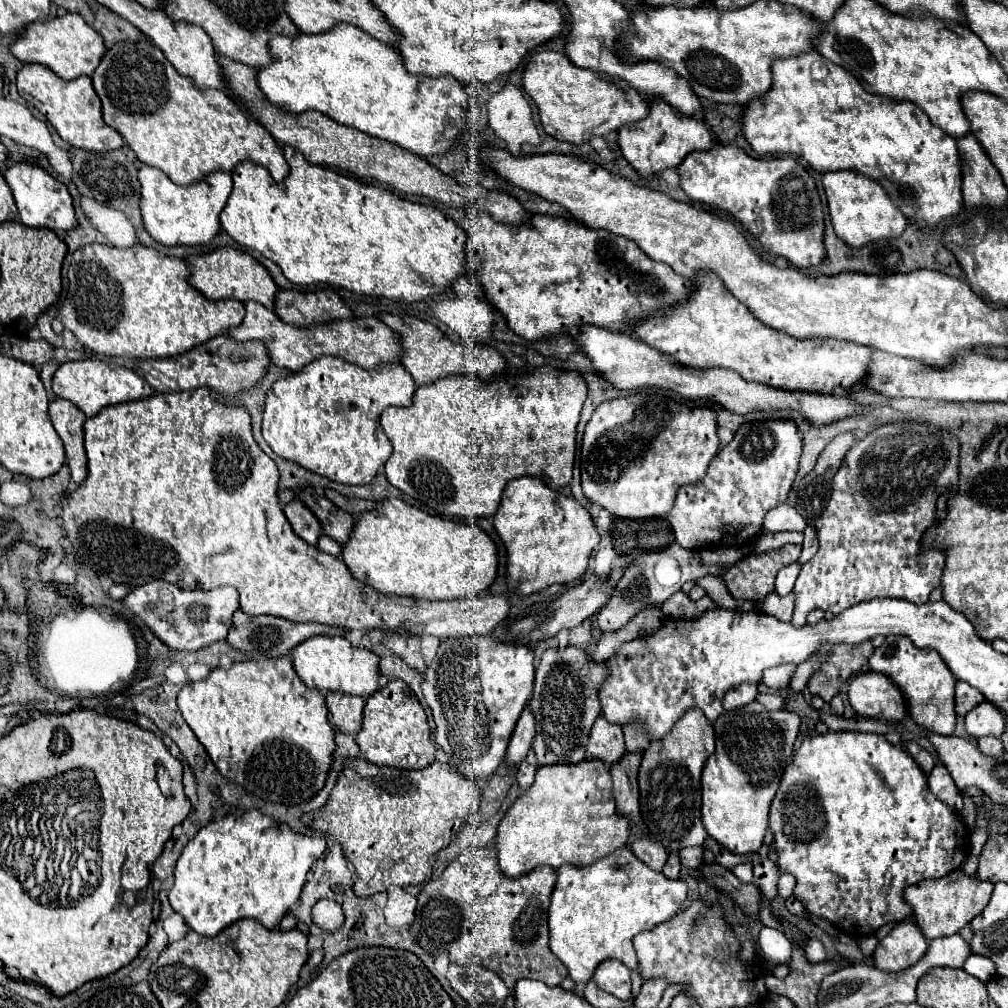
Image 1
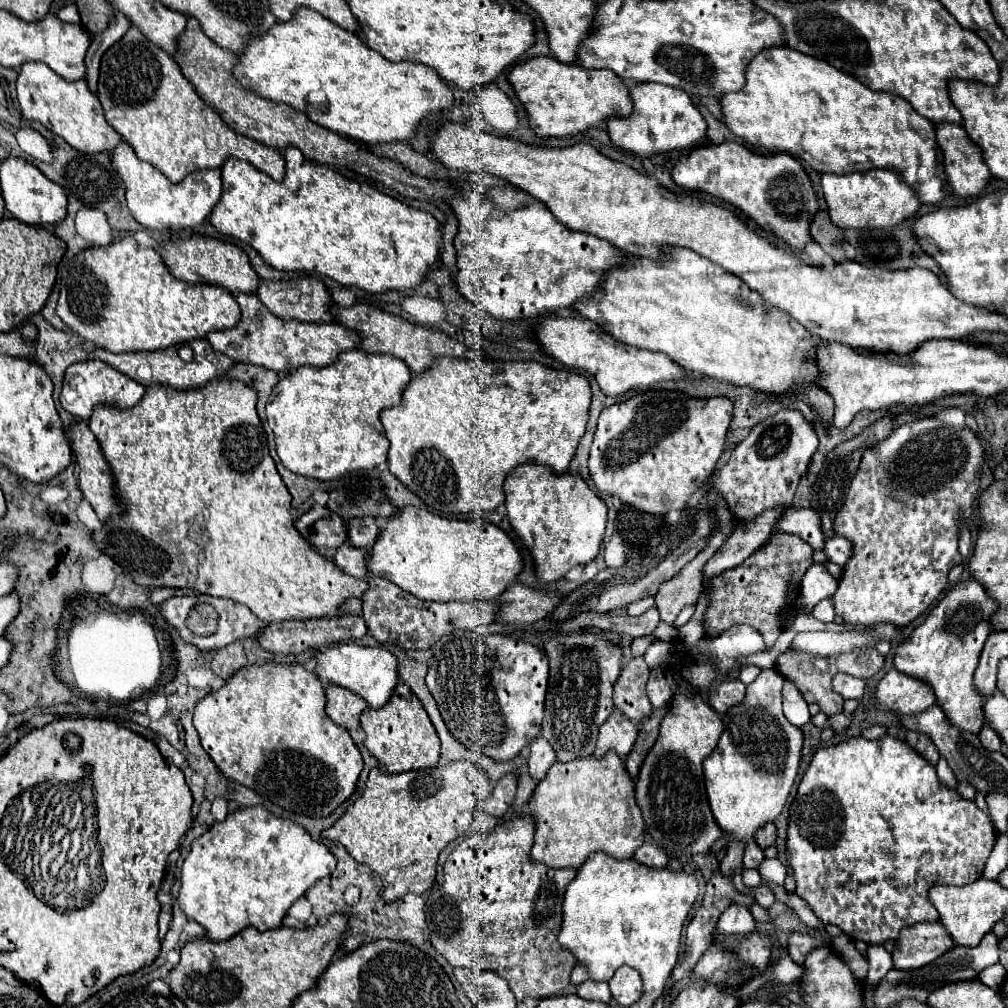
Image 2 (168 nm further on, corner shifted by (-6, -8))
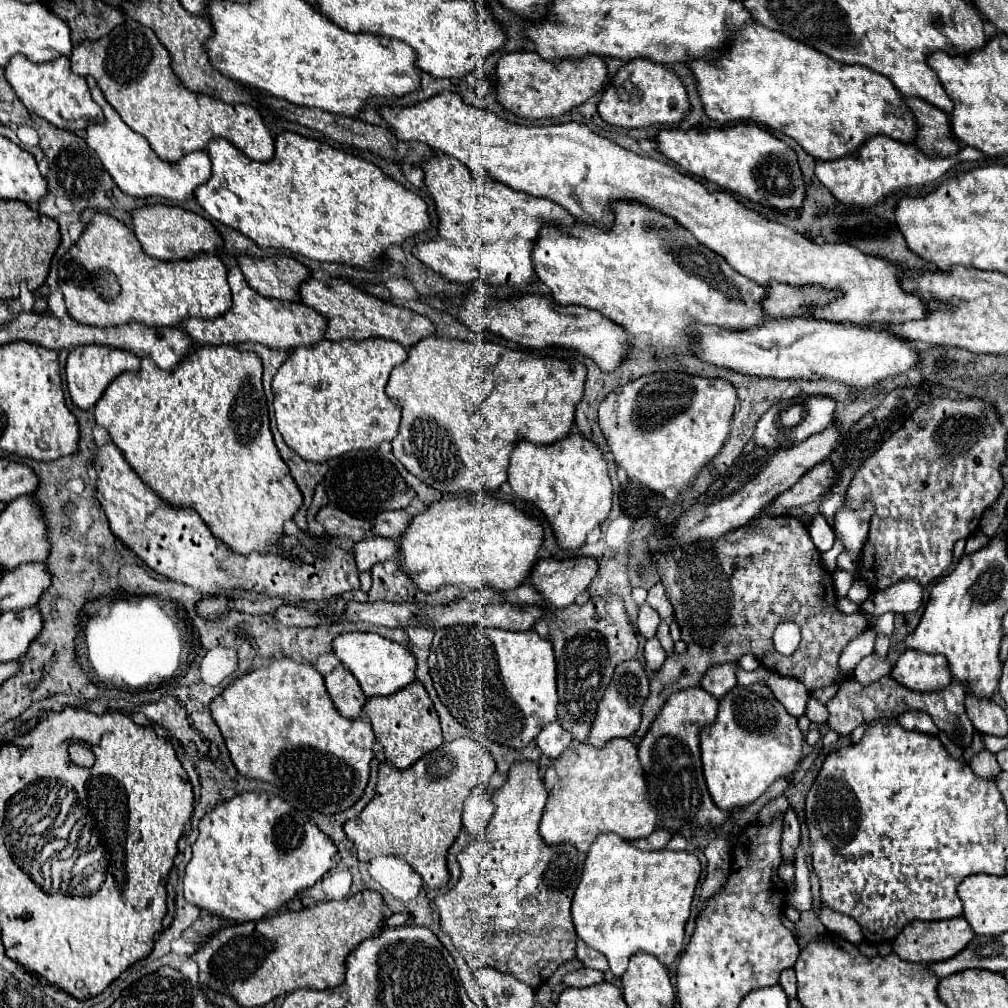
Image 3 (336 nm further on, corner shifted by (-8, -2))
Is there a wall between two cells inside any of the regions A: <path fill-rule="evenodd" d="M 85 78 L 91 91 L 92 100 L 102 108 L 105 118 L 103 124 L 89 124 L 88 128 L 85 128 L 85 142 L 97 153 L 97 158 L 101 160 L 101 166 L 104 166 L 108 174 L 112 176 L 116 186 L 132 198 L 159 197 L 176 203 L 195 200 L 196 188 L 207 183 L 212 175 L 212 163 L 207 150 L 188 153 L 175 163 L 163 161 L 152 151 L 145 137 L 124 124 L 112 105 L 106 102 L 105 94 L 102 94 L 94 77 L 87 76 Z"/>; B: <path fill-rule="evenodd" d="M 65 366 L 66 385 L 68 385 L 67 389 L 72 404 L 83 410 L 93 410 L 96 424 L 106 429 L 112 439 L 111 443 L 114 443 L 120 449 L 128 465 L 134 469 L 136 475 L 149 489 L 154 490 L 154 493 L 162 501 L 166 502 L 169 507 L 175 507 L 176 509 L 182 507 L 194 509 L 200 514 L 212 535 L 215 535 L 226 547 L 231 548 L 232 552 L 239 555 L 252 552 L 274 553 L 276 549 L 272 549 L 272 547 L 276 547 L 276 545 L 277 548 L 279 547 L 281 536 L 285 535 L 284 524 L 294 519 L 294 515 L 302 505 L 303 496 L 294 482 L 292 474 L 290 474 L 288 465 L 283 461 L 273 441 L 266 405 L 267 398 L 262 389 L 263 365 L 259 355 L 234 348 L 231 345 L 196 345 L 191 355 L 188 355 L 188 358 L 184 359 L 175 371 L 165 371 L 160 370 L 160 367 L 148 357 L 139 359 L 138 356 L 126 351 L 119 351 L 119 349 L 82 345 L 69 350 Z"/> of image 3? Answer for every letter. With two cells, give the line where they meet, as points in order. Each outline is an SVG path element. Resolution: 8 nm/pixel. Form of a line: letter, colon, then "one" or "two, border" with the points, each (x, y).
A: one
B: two, border (141, 359), (139, 369), (137, 371), (122, 372), (103, 391), (92, 408)

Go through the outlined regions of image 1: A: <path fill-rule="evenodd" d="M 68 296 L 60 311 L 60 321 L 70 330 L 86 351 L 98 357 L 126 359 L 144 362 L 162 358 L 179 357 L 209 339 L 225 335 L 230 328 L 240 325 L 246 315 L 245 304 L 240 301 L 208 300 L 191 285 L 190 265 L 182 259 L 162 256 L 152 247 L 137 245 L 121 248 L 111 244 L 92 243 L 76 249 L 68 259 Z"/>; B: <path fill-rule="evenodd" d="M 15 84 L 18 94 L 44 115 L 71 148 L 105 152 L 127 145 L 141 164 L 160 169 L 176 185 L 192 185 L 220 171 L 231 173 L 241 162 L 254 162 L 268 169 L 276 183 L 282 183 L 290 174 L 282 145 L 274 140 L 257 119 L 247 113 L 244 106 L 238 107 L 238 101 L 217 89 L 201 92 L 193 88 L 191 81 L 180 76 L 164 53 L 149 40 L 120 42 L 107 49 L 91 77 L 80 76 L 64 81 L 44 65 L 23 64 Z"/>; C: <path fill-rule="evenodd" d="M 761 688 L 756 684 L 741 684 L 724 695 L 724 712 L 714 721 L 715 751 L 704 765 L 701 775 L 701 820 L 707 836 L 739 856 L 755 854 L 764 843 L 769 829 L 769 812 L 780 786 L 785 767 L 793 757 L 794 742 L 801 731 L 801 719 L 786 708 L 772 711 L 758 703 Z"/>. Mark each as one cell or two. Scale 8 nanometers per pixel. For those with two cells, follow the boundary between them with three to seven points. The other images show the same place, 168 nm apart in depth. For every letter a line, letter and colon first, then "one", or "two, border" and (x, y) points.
A: one
B: two, border (91, 77), (93, 89), (101, 102), (103, 120), (120, 135), (126, 144)
C: two, border (756, 700), (754, 699), (743, 707), (724, 710)

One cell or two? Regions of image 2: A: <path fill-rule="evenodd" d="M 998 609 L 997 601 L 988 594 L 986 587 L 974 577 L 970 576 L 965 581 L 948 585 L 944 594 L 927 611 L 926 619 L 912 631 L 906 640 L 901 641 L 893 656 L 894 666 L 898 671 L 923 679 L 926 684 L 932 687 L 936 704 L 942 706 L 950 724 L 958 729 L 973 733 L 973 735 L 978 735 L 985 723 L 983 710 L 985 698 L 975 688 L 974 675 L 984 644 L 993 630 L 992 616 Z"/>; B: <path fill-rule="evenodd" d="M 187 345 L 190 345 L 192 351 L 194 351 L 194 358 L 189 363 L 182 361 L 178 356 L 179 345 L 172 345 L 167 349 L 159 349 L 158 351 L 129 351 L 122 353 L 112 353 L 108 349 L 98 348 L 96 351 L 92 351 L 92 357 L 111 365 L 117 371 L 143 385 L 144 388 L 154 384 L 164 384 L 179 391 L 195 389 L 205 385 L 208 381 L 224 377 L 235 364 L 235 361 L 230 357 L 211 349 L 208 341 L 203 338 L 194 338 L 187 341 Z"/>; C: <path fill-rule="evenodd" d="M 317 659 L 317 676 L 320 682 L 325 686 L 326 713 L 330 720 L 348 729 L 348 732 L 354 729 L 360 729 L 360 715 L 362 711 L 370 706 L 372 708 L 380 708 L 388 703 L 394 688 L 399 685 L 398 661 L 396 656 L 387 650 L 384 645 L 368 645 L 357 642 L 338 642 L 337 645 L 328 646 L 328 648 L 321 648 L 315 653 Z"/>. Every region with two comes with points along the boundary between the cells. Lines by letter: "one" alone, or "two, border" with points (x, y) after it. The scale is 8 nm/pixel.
A: one
B: one
C: two, border (325, 686), (332, 683), (349, 688), (368, 705)

